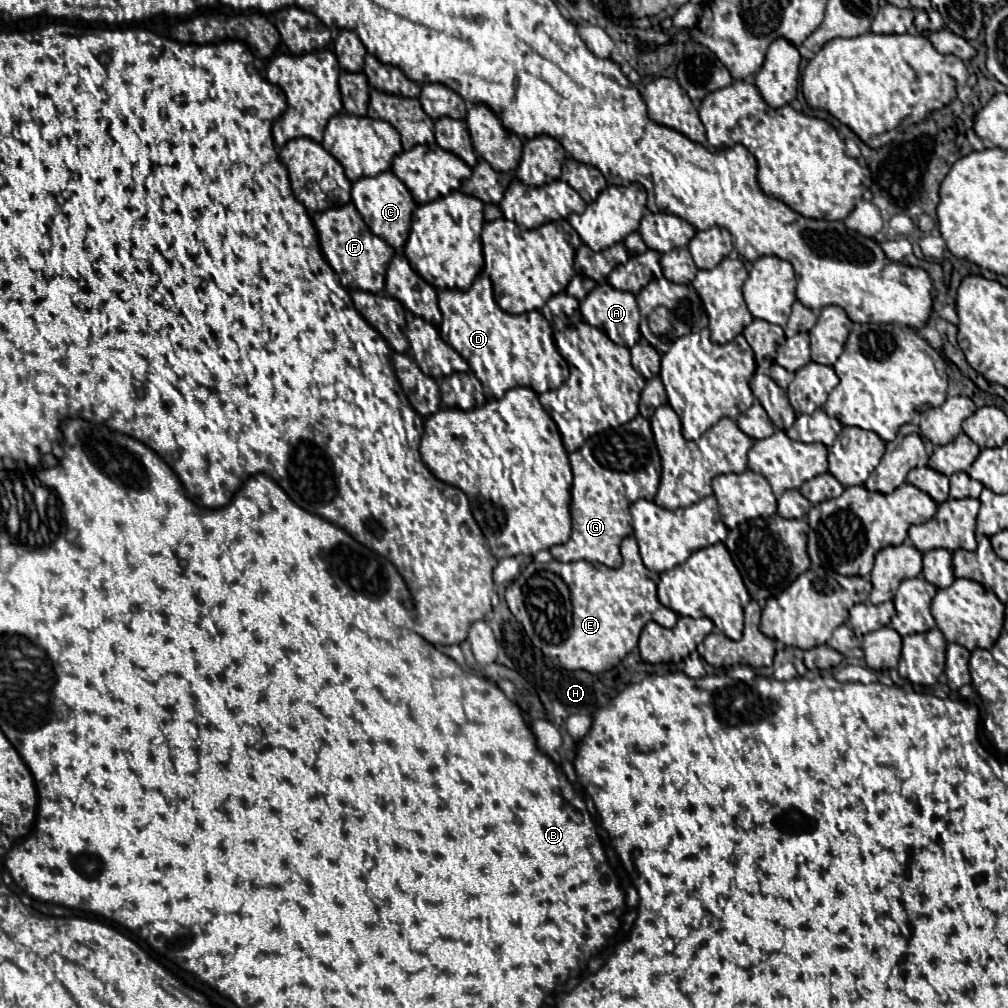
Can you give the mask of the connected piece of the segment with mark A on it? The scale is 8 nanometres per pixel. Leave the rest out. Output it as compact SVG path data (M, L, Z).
M607 282L597 284L587 294L587 298L581 300L581 316L583 316L583 320L587 324L591 324L595 328L601 328L615 344L621 344L621 346L631 348L641 338L641 334L639 334L639 308L637 308L635 296L631 292L615 290Z

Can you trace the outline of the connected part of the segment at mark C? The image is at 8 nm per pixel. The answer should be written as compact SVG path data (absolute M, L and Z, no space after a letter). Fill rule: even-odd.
M391 170L381 172L377 176L363 176L355 180L351 188L351 198L373 234L387 240L387 244L393 246L395 250L401 250L405 246L411 228L411 212L415 210L417 204L409 194L407 186Z

